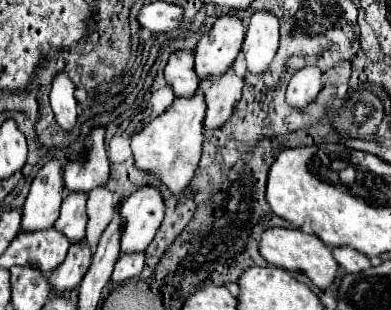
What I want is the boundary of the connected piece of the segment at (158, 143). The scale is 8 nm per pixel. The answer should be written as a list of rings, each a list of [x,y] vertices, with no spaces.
[[[197,93],[193,99],[175,99],[165,113],[161,113],[157,119],[147,123],[139,133],[131,137],[135,167],[139,171],[153,173],[175,197],[179,197],[189,187],[199,167],[203,117],[205,117],[205,101],[201,93]]]

